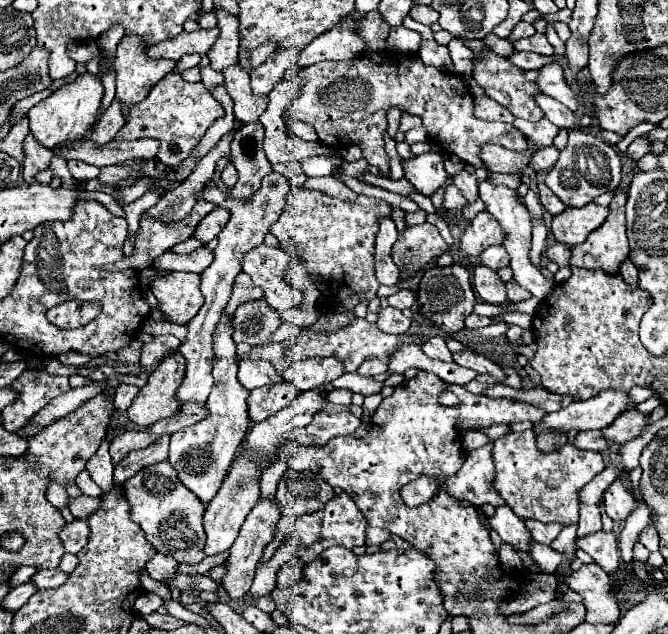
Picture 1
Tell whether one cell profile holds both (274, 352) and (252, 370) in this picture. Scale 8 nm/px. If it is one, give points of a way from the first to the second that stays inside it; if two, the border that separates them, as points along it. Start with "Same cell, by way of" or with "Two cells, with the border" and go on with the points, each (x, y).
Two cells, with the border (246, 357), (252, 361), (269, 361), (274, 366), (274, 369), (276, 369), (276, 371), (282, 376)

